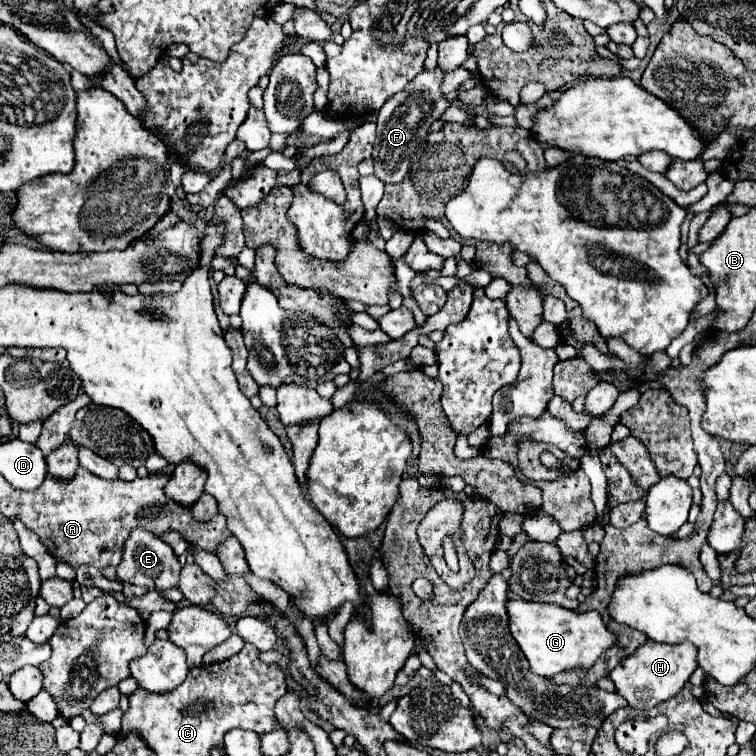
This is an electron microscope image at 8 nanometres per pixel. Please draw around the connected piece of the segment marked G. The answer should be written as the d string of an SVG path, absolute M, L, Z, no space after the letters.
M524 600L508 602L510 632L522 648L530 670L544 678L554 678L566 670L588 670L598 656L616 644L616 634L602 622L596 610L576 612L556 604L528 604Z

